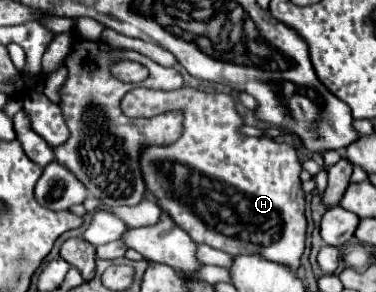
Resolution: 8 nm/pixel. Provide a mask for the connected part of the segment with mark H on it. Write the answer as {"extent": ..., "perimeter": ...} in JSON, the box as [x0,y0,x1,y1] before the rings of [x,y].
{"extent":[121,86,307,270],"perimeter":[[[189,86],[179,90],[147,90],[133,88],[121,100],[123,112],[129,118],[151,118],[163,112],[183,112],[183,134],[169,146],[143,148],[139,166],[145,188],[157,198],[167,216],[179,228],[183,228],[197,244],[223,250],[227,254],[261,254],[267,260],[287,264],[293,270],[299,268],[299,258],[305,250],[307,218],[305,218],[305,194],[301,190],[301,162],[297,150],[289,144],[279,144],[271,138],[251,138],[241,132],[243,116],[235,108],[235,100],[221,92],[201,92]]]}

